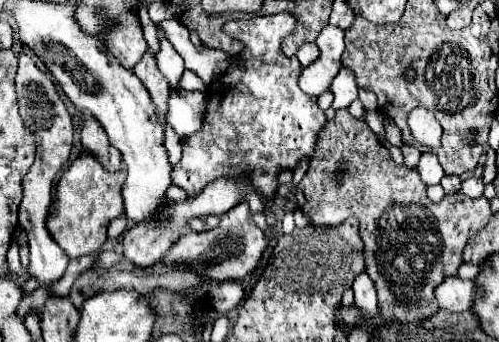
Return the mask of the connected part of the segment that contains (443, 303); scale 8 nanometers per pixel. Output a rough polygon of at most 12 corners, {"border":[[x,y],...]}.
{"border":[[459,277],[435,287],[439,307],[469,311],[481,291]]}

